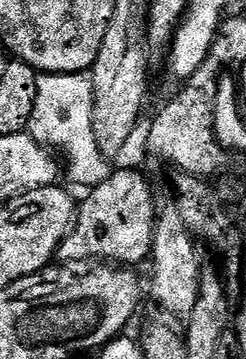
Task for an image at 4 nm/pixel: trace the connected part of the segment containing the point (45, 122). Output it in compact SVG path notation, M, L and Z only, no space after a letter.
M41 74L27 130L42 146L64 154L66 175L83 189L102 185L102 181L112 176L113 164L98 149L98 141L94 141L94 93L87 74Z

